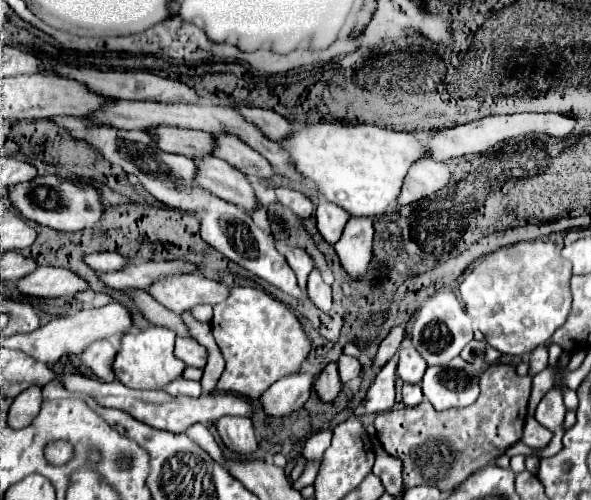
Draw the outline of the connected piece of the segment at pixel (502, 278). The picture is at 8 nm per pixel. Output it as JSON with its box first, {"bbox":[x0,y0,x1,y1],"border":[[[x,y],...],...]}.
{"bbox":[460,243,572,355],"border":[[[516,243],[476,259],[460,283],[460,295],[488,345],[508,355],[524,355],[544,345],[568,319],[570,271],[572,267],[554,243]]]}

